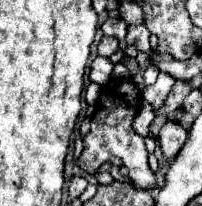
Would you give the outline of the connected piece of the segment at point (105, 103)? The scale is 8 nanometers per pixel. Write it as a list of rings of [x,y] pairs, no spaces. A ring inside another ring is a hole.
[[[110,78],[108,84],[102,86],[100,98],[96,104],[98,104],[98,108],[96,108],[96,114],[92,116],[90,132],[84,136],[84,150],[78,158],[78,166],[86,174],[94,174],[102,164],[108,162],[111,157],[117,156],[128,168],[132,184],[136,188],[146,190],[146,188],[154,186],[156,176],[148,166],[148,152],[144,146],[144,138],[132,130],[132,122],[142,104],[140,92],[136,90],[136,84],[132,82],[132,78]]]

